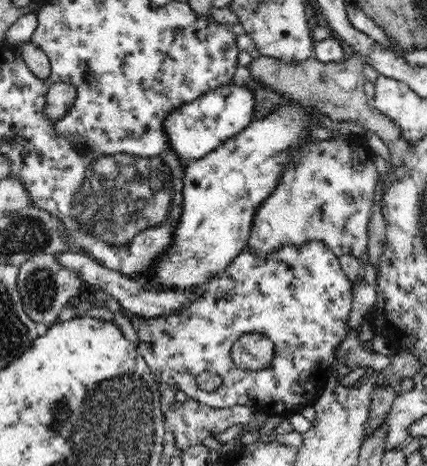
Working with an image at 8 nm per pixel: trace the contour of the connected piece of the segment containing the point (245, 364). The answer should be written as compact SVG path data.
M244 335L233 344L231 357L235 368L254 373L270 366L274 358L274 343L266 335Z

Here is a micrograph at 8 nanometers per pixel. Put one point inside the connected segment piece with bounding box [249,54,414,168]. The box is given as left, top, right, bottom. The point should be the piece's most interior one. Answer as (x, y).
(337, 90)

